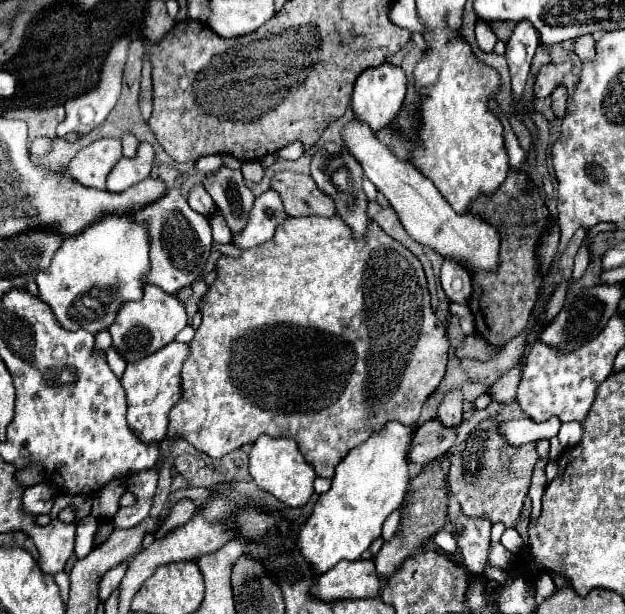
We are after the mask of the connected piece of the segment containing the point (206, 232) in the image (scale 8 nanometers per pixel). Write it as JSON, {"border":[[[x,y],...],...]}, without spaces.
{"border":[[[178,176],[176,188],[172,188],[168,194],[158,198],[156,202],[144,206],[136,218],[148,222],[150,238],[152,238],[152,252],[150,252],[150,272],[146,276],[146,282],[162,288],[168,294],[176,294],[178,290],[190,286],[204,270],[204,264],[210,254],[212,246],[212,232],[210,222],[206,216],[194,212],[186,198],[180,194],[180,184],[186,180],[186,176]]]}

